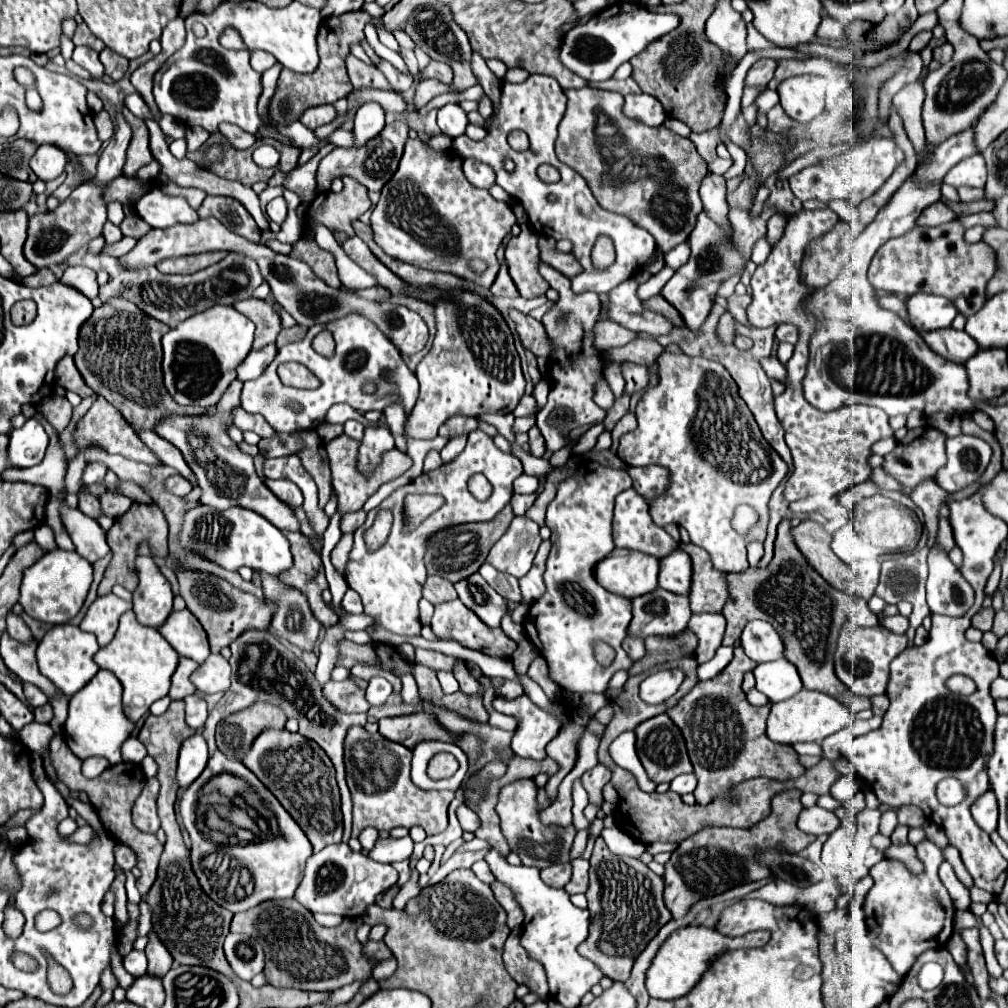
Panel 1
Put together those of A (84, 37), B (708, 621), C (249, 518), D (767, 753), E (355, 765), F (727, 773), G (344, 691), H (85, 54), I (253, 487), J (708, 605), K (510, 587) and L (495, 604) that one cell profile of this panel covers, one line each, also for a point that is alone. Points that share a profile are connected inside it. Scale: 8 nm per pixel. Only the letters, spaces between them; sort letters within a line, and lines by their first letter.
A
B
C
D F
E
G
H
I
J
K
L

